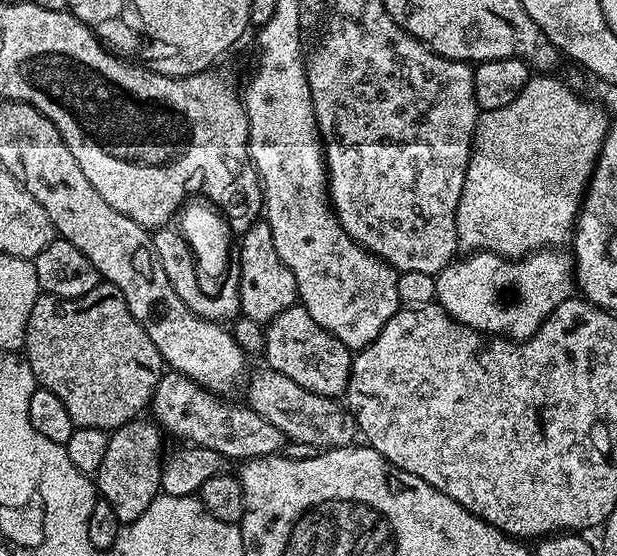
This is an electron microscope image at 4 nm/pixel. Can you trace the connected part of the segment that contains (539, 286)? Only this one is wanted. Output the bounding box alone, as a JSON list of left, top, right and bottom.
[434,247,574,340]

